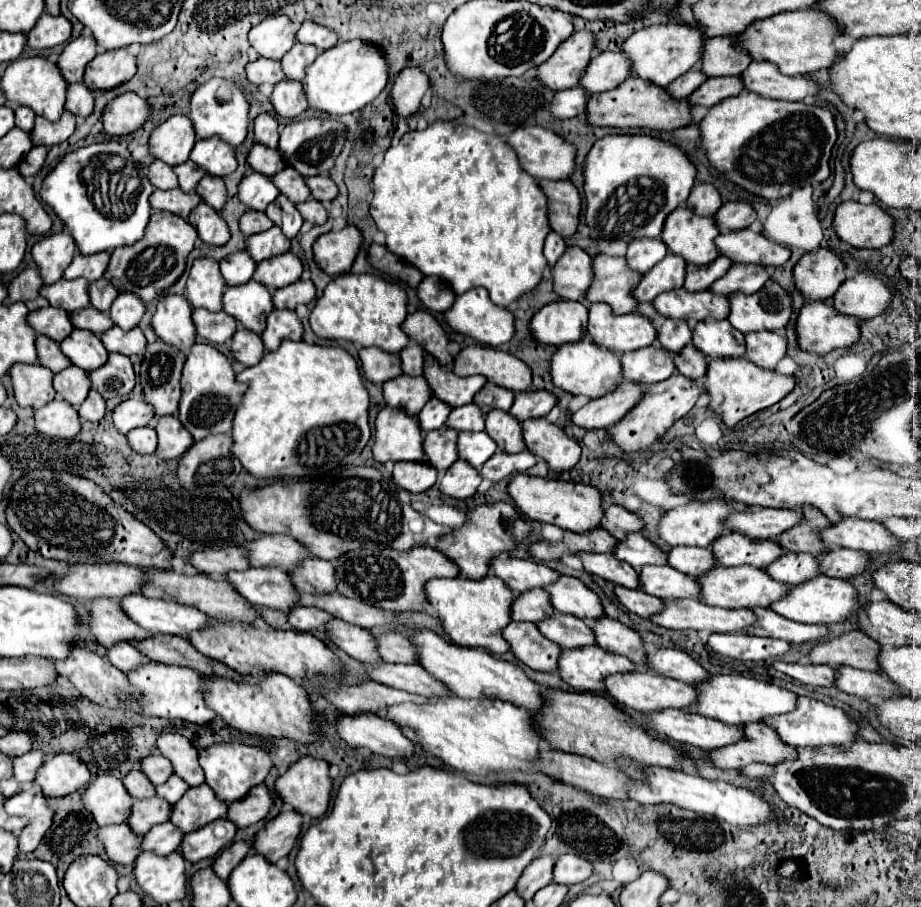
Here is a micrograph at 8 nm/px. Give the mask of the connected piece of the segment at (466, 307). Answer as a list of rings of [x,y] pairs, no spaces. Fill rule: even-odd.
[[[474,288],[474,290],[468,290],[464,292],[462,296],[456,296],[456,302],[454,302],[454,308],[450,308],[446,312],[446,322],[450,324],[450,328],[466,334],[466,336],[472,336],[474,340],[486,344],[486,346],[500,346],[504,342],[508,342],[514,332],[516,332],[516,320],[514,320],[514,314],[506,308],[500,308],[496,306],[490,296],[488,296],[488,290],[484,288]]]

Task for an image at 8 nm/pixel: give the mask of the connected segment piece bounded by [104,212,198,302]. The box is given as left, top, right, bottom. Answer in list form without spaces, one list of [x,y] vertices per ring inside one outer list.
[[[154,212],[142,240],[132,246],[120,246],[112,252],[104,278],[114,282],[122,292],[134,292],[144,302],[150,302],[164,294],[182,276],[186,258],[194,250],[196,240],[198,232],[192,224],[170,212]]]

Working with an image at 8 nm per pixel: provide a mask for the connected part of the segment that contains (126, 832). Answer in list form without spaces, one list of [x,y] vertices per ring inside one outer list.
[[[112,824],[100,828],[100,842],[112,862],[134,864],[140,856],[142,836],[134,834],[128,824]]]

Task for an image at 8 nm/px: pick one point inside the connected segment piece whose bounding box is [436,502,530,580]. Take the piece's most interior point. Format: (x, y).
(491, 529)

